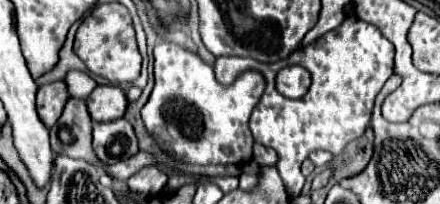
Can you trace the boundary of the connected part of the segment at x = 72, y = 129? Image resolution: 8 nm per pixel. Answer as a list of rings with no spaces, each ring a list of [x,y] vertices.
[[[70,97],[58,123],[50,129],[50,145],[54,153],[64,153],[72,159],[84,159],[102,167],[102,163],[94,157],[92,151],[90,129],[92,119],[86,111],[86,103],[82,99]]]

